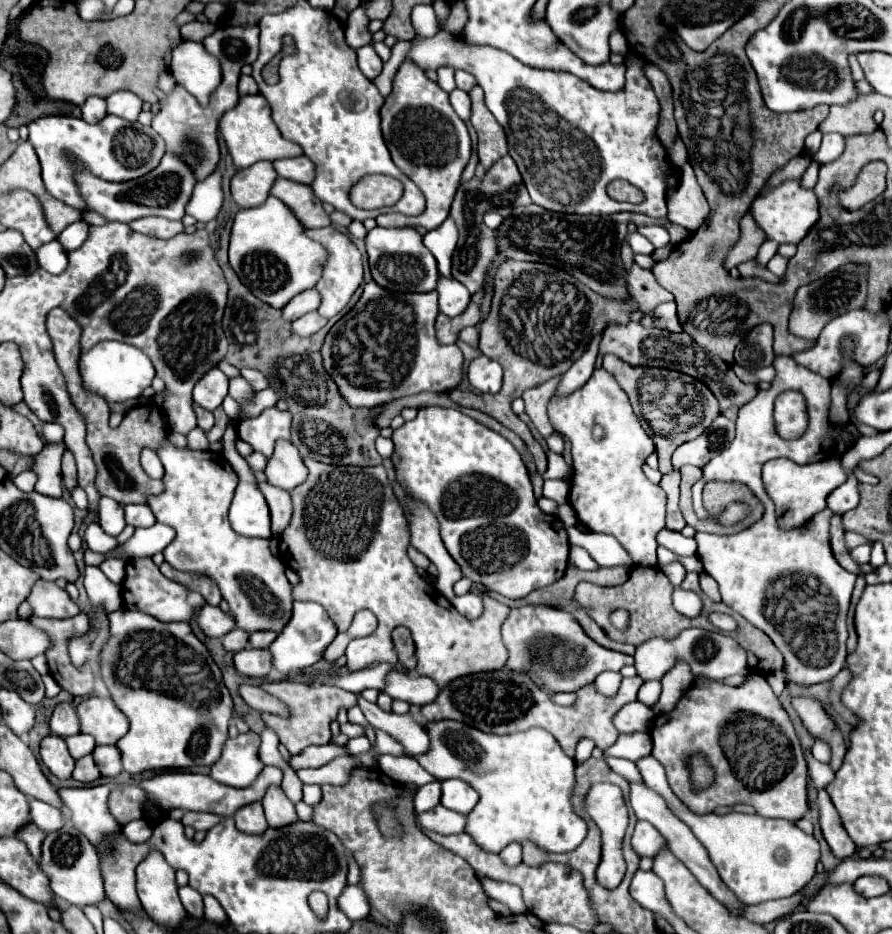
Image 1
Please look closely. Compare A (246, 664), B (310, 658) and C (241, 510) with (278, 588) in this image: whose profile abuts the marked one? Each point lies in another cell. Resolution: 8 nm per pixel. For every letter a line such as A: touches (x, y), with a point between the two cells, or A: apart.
A: apart
B: touches (289, 618)
C: touches (231, 502)

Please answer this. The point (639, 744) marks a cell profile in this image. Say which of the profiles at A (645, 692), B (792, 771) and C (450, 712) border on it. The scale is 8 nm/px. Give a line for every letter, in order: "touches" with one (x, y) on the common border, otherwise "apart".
A: apart
B: touches (651, 741)
C: touches (613, 744)

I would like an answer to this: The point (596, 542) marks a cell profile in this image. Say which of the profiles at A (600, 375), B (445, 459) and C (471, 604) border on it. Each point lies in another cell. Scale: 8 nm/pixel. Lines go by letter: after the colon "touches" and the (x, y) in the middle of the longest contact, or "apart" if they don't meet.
A: touches (617, 541)
B: touches (568, 537)
C: apart

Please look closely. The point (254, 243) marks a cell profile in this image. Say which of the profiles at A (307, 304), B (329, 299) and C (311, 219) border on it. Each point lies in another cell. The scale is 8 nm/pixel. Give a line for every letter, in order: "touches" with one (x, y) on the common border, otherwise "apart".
A: touches (297, 294)
B: touches (326, 250)
C: touches (291, 210)

